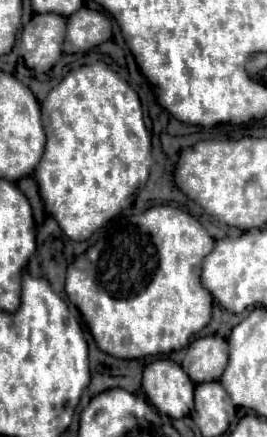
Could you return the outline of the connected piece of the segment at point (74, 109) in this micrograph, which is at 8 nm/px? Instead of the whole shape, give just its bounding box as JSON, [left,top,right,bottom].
[35,63,151,241]

